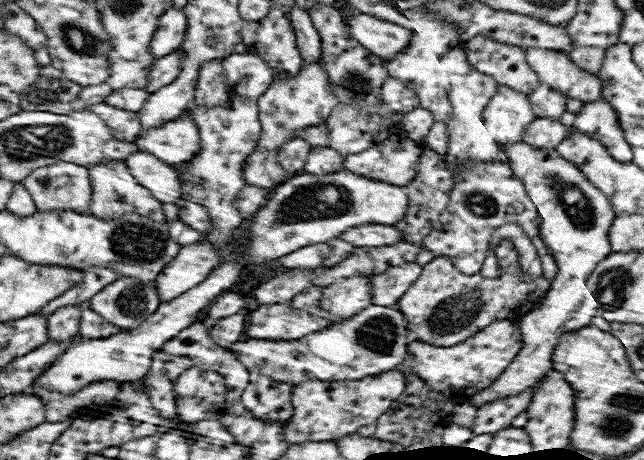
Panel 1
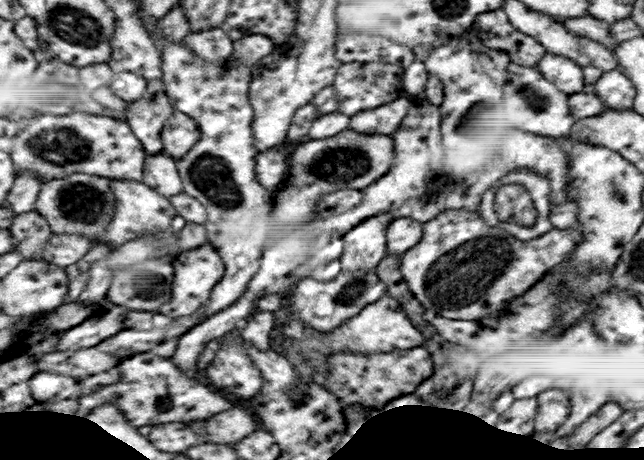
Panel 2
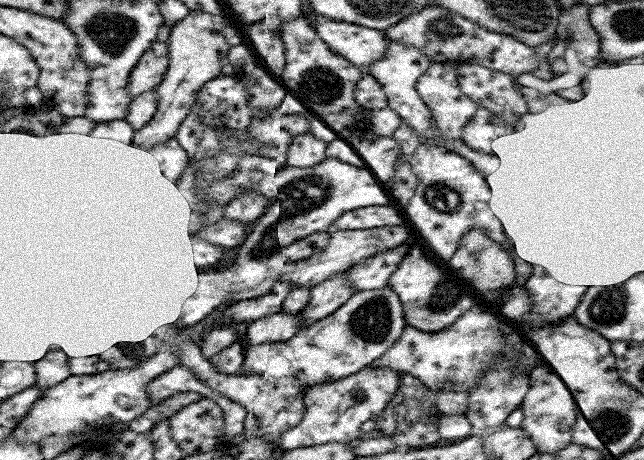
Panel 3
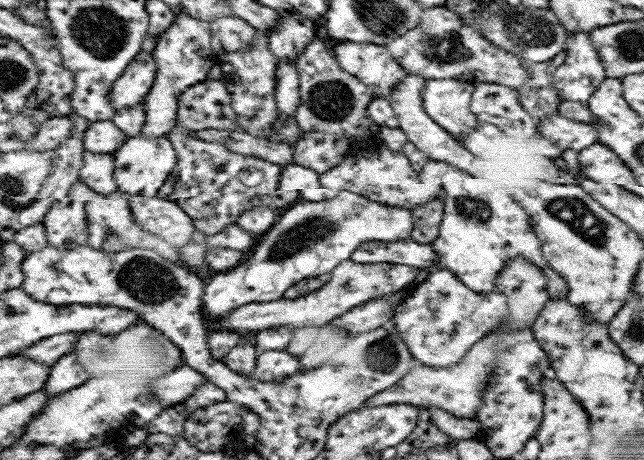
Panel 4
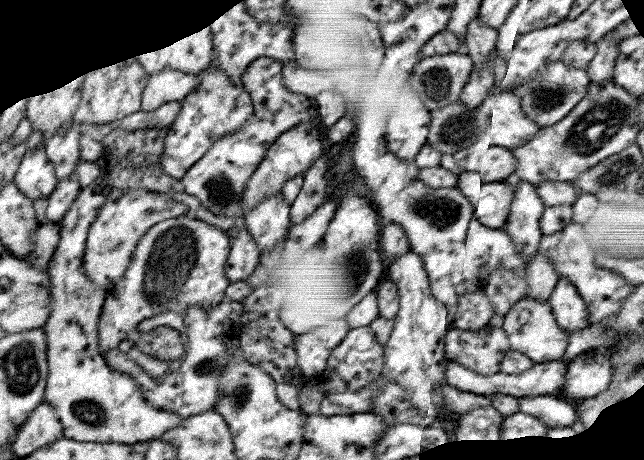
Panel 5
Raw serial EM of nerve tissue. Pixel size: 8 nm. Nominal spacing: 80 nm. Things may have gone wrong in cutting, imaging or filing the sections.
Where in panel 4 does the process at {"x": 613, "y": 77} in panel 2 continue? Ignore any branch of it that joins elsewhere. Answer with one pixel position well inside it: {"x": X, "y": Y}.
{"x": 598, "y": 162}

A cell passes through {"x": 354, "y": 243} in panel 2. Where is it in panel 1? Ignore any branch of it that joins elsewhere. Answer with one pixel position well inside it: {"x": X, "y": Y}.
{"x": 343, "y": 300}

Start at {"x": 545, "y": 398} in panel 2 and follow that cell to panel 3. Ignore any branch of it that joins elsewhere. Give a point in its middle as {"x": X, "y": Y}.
{"x": 509, "y": 449}

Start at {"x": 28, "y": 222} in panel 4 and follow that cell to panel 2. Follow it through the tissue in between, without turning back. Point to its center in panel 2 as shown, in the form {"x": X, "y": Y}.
{"x": 108, "y": 148}

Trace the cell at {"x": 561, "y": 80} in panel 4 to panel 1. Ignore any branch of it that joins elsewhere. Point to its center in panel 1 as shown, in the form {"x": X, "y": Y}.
{"x": 598, "y": 21}

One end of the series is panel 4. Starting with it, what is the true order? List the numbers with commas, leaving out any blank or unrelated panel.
4, 3, 1, 5, 2

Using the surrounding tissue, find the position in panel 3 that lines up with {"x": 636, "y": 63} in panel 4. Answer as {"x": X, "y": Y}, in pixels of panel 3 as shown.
{"x": 628, "y": 44}

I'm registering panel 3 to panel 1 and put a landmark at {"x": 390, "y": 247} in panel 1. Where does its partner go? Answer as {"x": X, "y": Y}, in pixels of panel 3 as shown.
{"x": 379, "y": 225}

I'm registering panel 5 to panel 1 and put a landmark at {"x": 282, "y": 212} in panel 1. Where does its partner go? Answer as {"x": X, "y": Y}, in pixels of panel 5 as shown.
{"x": 367, "y": 238}

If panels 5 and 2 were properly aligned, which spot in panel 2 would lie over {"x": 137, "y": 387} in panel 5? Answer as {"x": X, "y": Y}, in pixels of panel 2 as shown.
{"x": 557, "y": 184}

